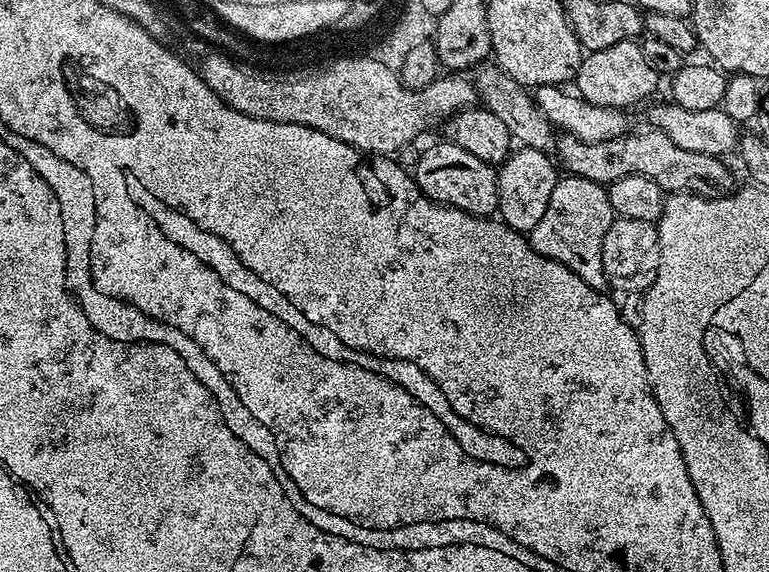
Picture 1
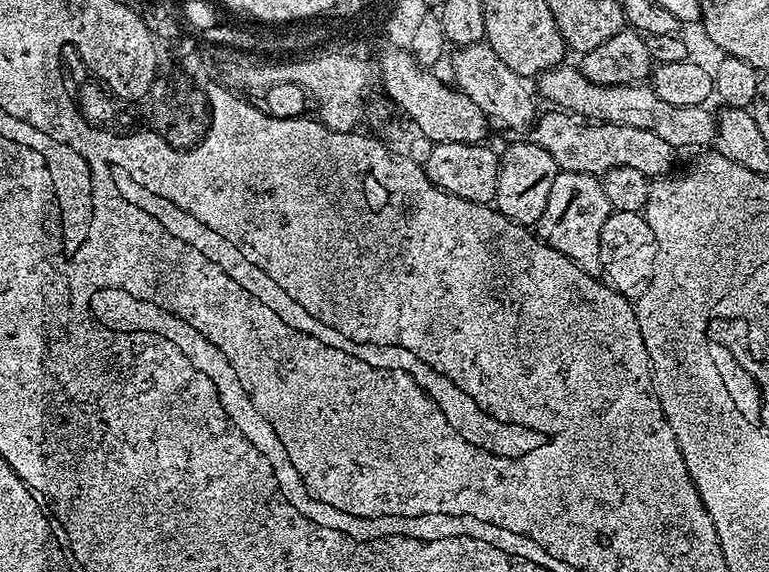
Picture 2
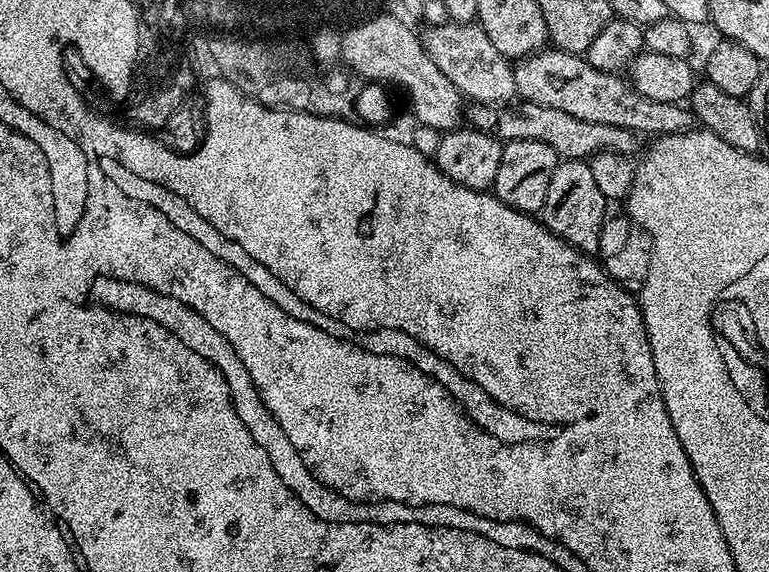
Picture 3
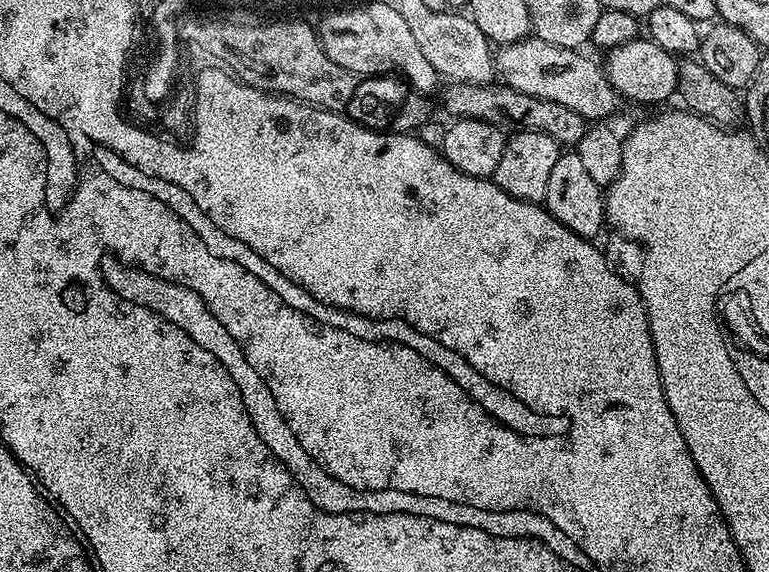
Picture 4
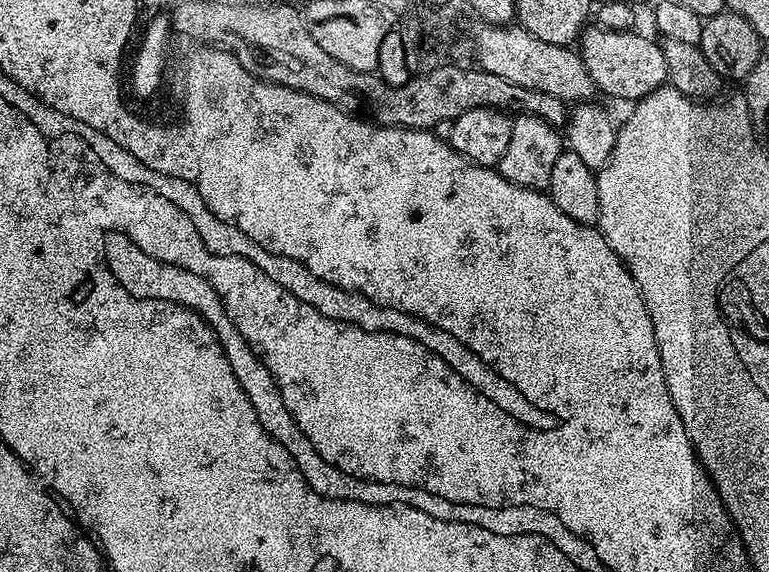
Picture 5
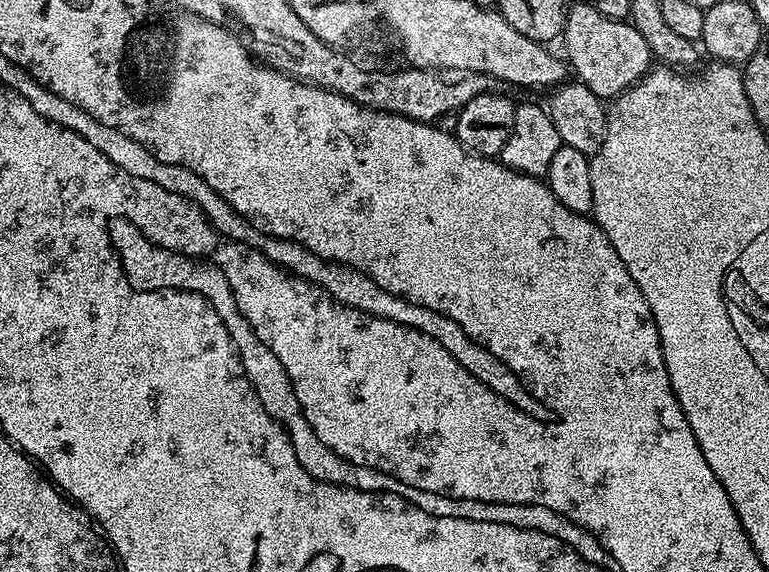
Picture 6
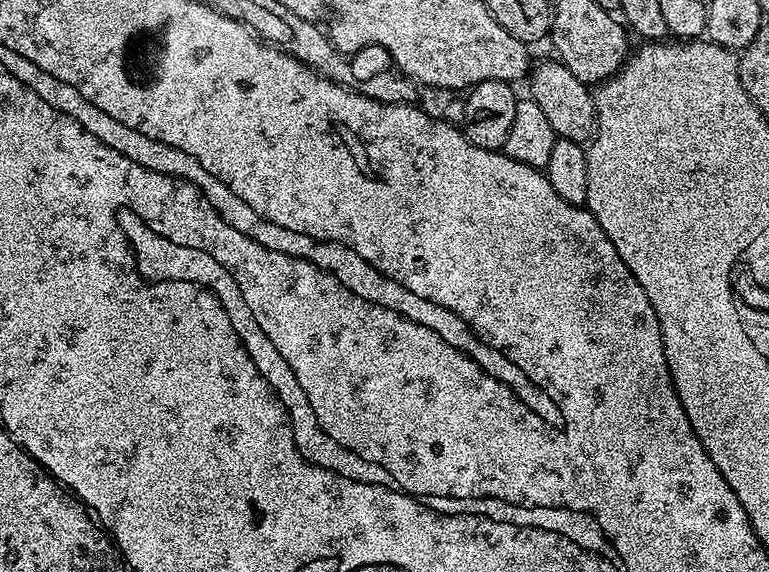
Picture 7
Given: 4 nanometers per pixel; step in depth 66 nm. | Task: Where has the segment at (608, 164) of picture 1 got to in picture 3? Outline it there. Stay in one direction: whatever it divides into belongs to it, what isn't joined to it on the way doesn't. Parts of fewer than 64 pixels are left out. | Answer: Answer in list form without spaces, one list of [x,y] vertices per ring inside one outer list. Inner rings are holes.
[[[529,100],[517,103],[517,108],[513,106],[493,106],[490,104],[481,104],[479,102],[472,102],[467,105],[466,108],[466,120],[471,127],[478,129],[480,132],[485,132],[494,137],[495,140],[501,142],[507,142],[510,140],[533,140],[534,142],[546,142],[546,146],[550,146],[550,150],[556,152],[557,157],[560,160],[582,160],[587,161],[595,152],[623,152],[625,154],[632,154],[632,151],[636,148],[636,140],[638,140],[637,133],[631,132],[629,128],[623,128],[622,126],[606,126],[605,124],[599,124],[598,122],[582,122],[582,118],[574,118],[574,114],[566,114],[566,110],[554,110],[554,106],[542,106],[541,104],[535,104]]]

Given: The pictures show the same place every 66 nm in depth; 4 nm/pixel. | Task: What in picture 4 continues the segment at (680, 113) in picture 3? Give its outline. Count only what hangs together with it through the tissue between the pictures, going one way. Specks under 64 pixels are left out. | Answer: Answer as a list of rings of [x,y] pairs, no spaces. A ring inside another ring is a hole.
[[[525,38],[505,44],[495,53],[494,59],[503,83],[522,94],[546,98],[574,110],[586,122],[604,122],[616,108],[618,97],[610,86],[603,67],[584,57],[583,51],[554,46],[545,40]]]

